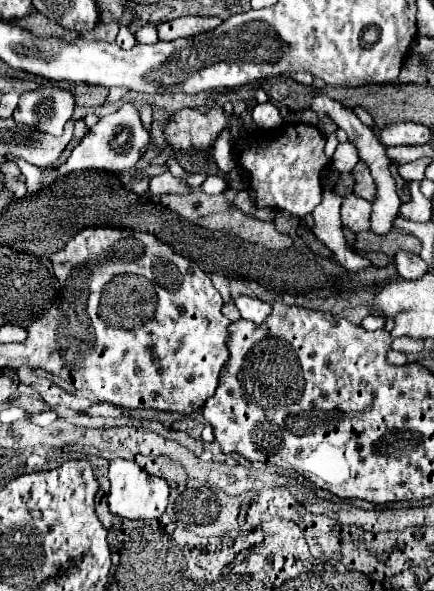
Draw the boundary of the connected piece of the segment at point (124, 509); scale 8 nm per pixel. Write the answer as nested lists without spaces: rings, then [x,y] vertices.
[[[112,460],[110,462],[110,512],[122,518],[132,518],[132,520],[152,520],[152,518],[160,518],[168,506],[168,496],[170,496],[170,488],[166,484],[164,478],[156,478],[148,472],[144,472],[134,460]]]

